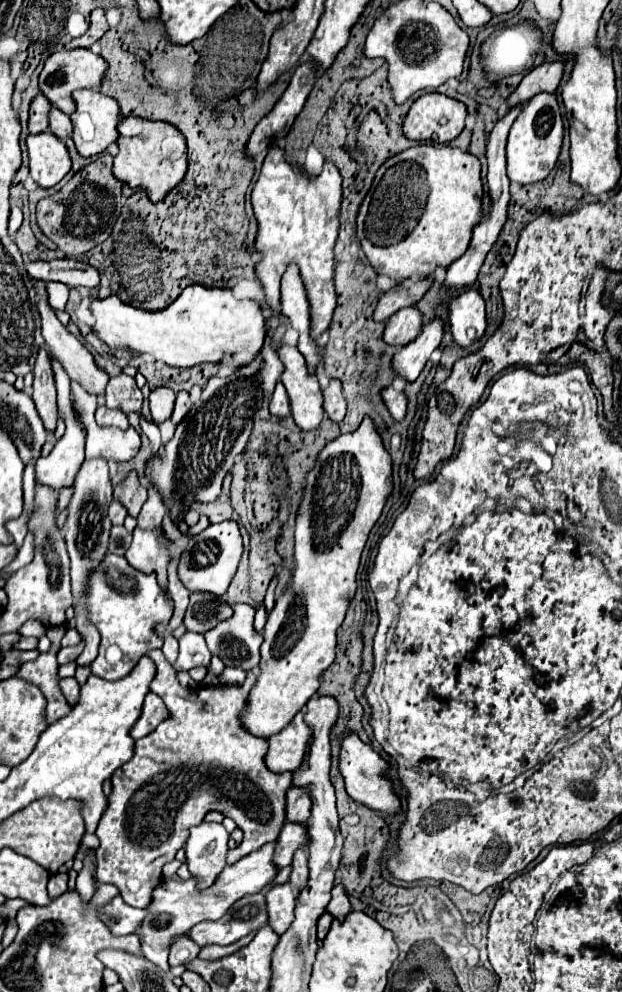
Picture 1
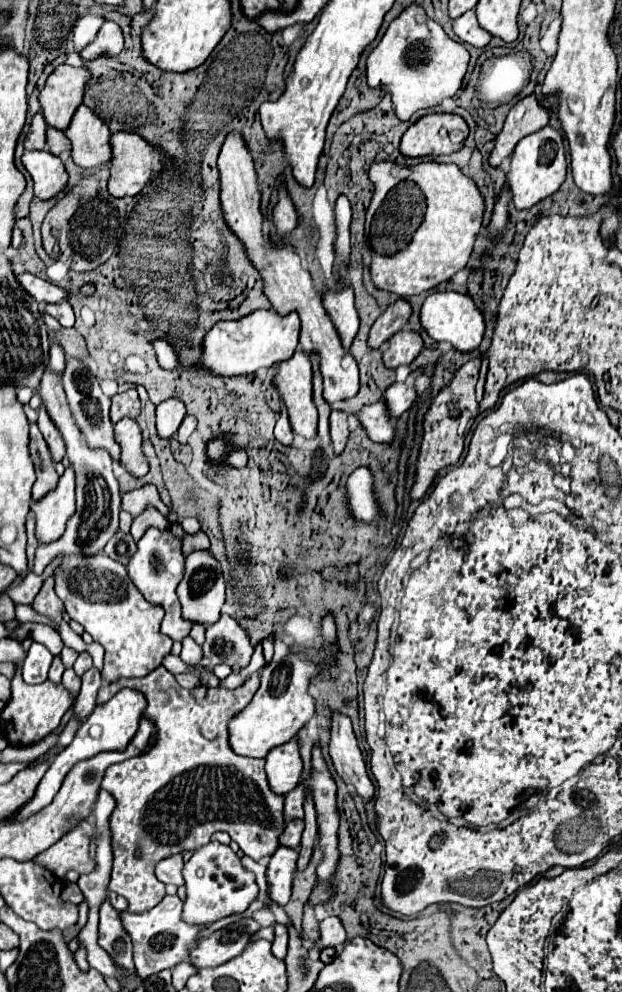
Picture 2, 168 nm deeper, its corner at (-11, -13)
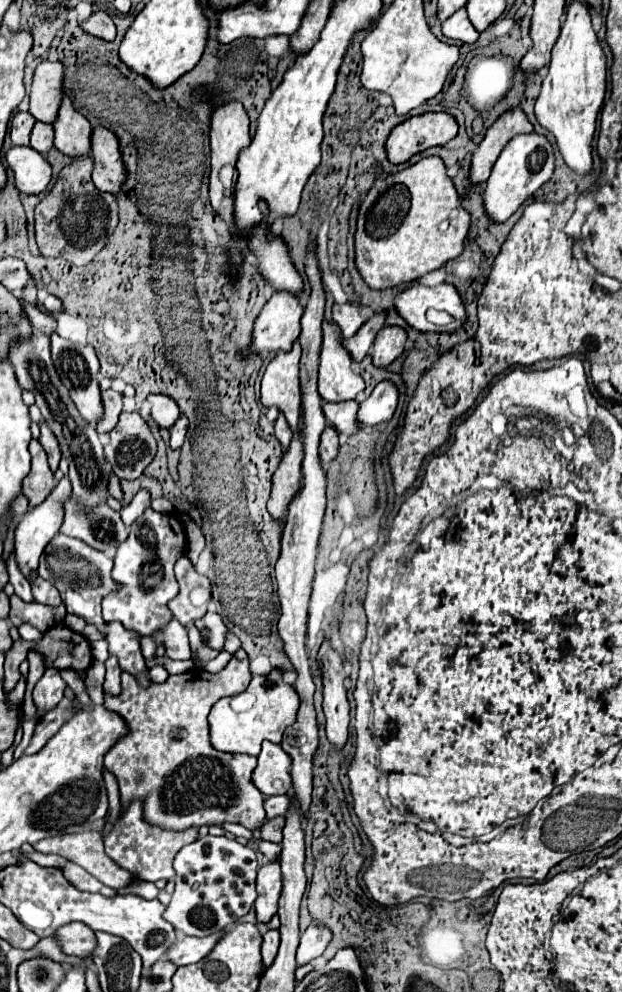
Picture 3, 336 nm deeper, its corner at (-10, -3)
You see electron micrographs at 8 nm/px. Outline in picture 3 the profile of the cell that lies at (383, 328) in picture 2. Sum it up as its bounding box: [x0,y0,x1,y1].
[342,313,386,363]

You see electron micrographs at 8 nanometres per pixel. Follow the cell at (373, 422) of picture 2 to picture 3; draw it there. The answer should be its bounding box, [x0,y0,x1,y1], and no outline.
[322,401,358,435]

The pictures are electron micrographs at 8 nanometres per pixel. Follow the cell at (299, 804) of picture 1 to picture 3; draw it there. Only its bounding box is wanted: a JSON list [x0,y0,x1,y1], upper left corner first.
[260,817,284,843]

